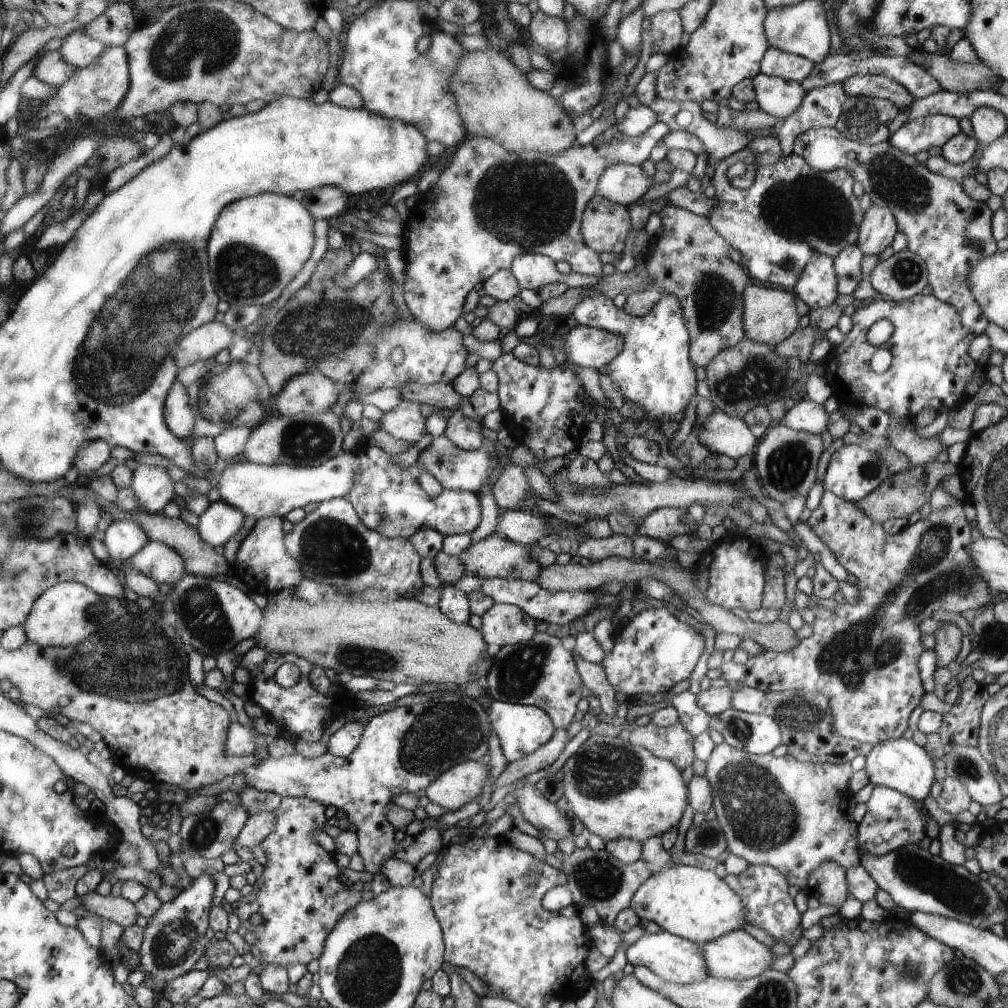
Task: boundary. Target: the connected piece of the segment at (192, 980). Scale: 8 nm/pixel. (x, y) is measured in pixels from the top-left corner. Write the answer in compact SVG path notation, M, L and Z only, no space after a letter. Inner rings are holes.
M191 970L186 974L180 975L171 981L165 981L162 985L155 985L151 982L151 977L146 974L143 984L148 985L152 990L158 989L160 996L168 997L173 1004L186 1004L191 996L197 994L198 990L202 988L204 982L208 978L208 970L197 971Z

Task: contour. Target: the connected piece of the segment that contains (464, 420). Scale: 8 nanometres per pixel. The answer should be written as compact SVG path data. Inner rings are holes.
M454 411L448 418L444 434L454 446L462 450L477 451L483 448L481 424L461 411Z

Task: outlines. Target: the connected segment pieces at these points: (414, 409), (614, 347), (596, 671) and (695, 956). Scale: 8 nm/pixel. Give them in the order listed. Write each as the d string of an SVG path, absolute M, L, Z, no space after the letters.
M401 400L402 404L386 411L381 426L390 436L416 444L422 436L428 434L428 420L422 416L419 403Z
M570 323L566 336L567 360L582 367L602 368L616 358L624 348L621 334L603 329Z
M568 637L563 640L566 650L574 655L575 665L583 685L600 700L601 710L611 717L615 717L616 693L612 685L607 681L606 673L601 664L591 663L589 660L579 657L575 651L575 637Z
M664 930L643 935L625 953L627 962L630 962L632 966L642 965L656 973L660 978L677 985L691 985L710 976L700 945L696 941L673 935Z

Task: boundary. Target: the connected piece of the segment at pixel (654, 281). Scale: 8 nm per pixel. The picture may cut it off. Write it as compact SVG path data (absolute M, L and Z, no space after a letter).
M668 204L658 216L663 232L648 242L648 252L639 260L649 274L649 284L641 293L630 295L623 309L632 316L643 317L663 296L674 295L683 307L684 320L690 330L692 364L705 367L716 354L736 346L746 336L743 292L750 284L750 278L740 262L732 262L726 256L731 246L706 217Z

